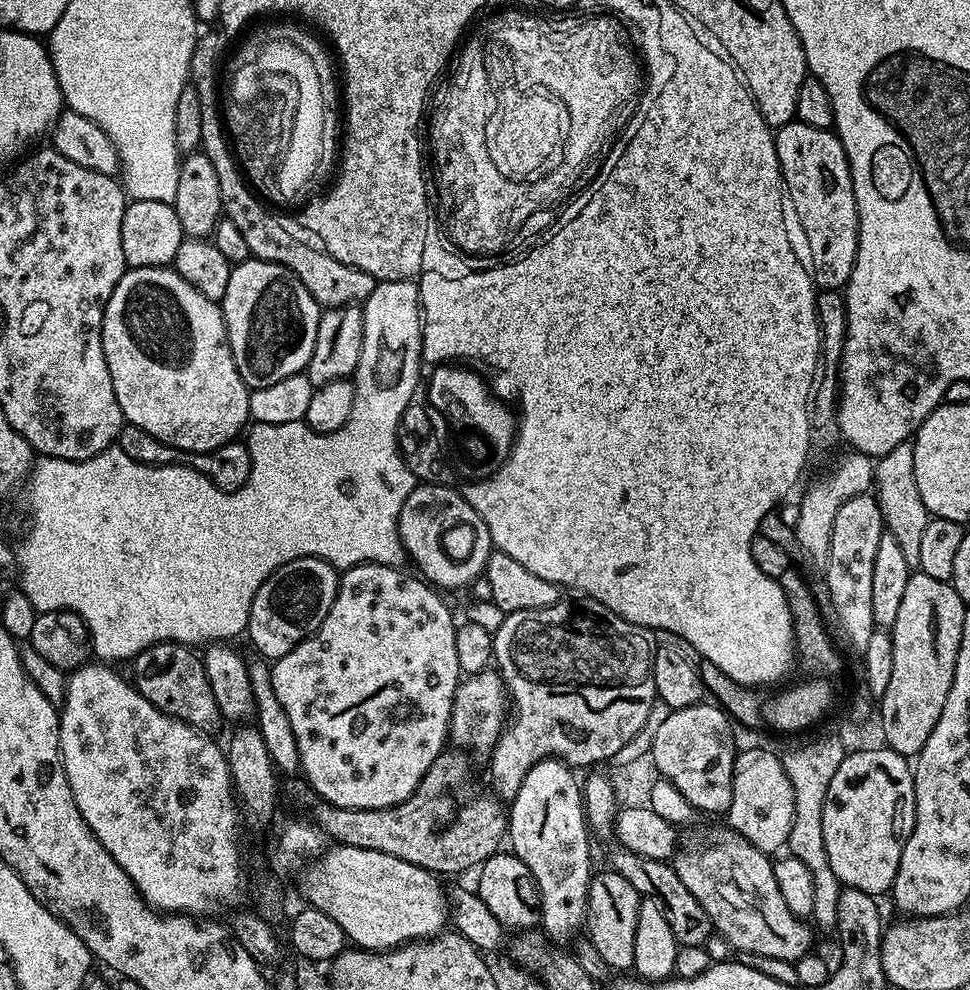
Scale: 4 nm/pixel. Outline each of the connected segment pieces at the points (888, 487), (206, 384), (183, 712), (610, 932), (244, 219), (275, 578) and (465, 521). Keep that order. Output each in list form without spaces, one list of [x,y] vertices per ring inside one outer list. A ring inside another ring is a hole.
[[[911,441],[902,442],[888,454],[879,457],[873,469],[873,481],[885,529],[897,539],[908,568],[919,569],[919,544],[922,543],[923,531],[932,518],[914,479],[914,452]]]
[[[165,266],[162,268],[128,268],[124,277],[114,286],[114,294],[106,302],[104,321],[102,322],[102,346],[106,366],[110,370],[110,382],[114,382],[114,398],[118,398],[118,406],[122,410],[127,423],[146,430],[154,438],[161,440],[163,444],[169,444],[172,448],[179,448],[181,453],[185,452],[213,452],[218,446],[235,441],[236,436],[245,431],[249,423],[248,415],[248,385],[242,382],[238,374],[238,366],[234,362],[234,354],[230,350],[228,331],[224,325],[224,314],[221,305],[217,301],[206,298],[206,294],[198,294],[186,278],[176,273],[175,267]]]
[[[171,642],[143,648],[131,661],[131,679],[136,689],[154,706],[158,706],[158,710],[184,720],[200,732],[212,734],[215,733],[215,728],[222,724],[222,717],[218,710],[218,702],[214,702],[210,682],[206,682],[203,659],[192,652],[195,651],[187,644]]]
[[[615,870],[607,871],[597,871],[590,882],[586,938],[594,944],[603,961],[612,970],[628,970],[634,962],[634,930],[638,927],[638,910],[642,897],[634,890],[631,880],[622,878],[622,874]]]
[[[215,31],[208,32],[205,36],[203,33],[196,41],[190,69],[190,84],[198,90],[198,102],[202,102],[200,148],[210,158],[210,162],[214,162],[214,171],[218,174],[218,190],[222,190],[223,215],[230,222],[234,222],[234,226],[238,226],[246,246],[250,246],[250,257],[286,266],[286,270],[295,274],[302,286],[310,290],[321,309],[343,308],[367,300],[378,283],[373,276],[366,274],[366,270],[358,270],[354,266],[338,262],[338,258],[334,258],[315,243],[312,245],[304,240],[296,240],[295,234],[267,208],[269,205],[250,187],[230,147],[226,124],[218,104],[216,108],[216,79],[220,76],[220,55],[224,52],[226,36],[223,31]]]
[[[303,556],[274,570],[270,578],[258,586],[258,594],[254,594],[254,602],[250,606],[246,636],[261,652],[257,653],[265,661],[274,662],[290,654],[290,650],[294,650],[294,646],[301,644],[307,636],[314,635],[334,602],[339,584],[337,569],[317,556]]]
[[[417,483],[410,498],[406,498],[402,506],[402,514],[398,518],[400,541],[407,559],[416,563],[415,571],[427,583],[440,590],[445,590],[444,588],[467,589],[475,580],[481,579],[484,567],[488,565],[488,559],[494,550],[486,522],[478,518],[474,506],[470,506],[470,502],[466,502],[463,495],[457,489],[455,492],[454,489],[455,487],[446,484]]]

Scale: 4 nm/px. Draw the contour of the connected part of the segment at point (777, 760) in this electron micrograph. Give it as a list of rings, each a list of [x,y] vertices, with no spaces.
[[[764,748],[741,749],[732,771],[731,804],[726,813],[729,827],[759,852],[772,852],[787,845],[795,818],[795,792],[783,759]]]

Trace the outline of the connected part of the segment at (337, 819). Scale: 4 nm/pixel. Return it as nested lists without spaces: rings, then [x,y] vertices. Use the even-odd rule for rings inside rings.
[[[460,750],[441,752],[438,758],[434,758],[430,770],[426,770],[422,782],[418,782],[414,794],[398,802],[398,806],[382,810],[350,810],[318,799],[316,793],[311,790],[304,790],[300,800],[304,804],[316,803],[312,808],[313,814],[316,815],[314,823],[325,837],[336,844],[349,844],[366,850],[378,850],[382,854],[394,854],[394,858],[402,858],[402,862],[422,866],[427,872],[464,872],[467,868],[475,869],[485,864],[495,852],[501,851],[508,830],[508,813],[505,805],[487,791],[476,792],[475,786],[472,785],[472,772],[468,769],[467,758],[469,759]]]

